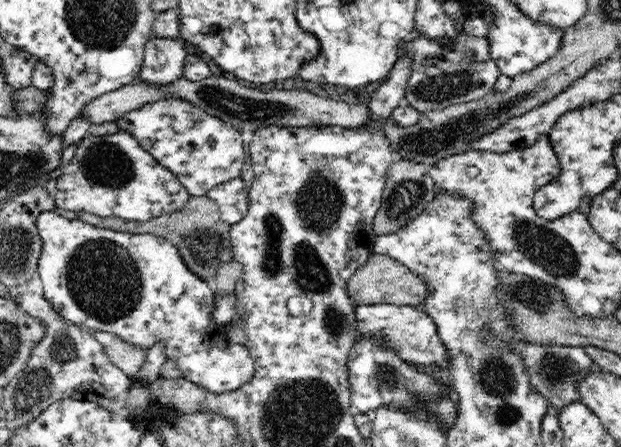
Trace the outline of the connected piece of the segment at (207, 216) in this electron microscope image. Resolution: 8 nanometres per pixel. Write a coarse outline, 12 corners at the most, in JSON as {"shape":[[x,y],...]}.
{"shape":[[207,195],[180,211],[128,222],[100,219],[98,227],[150,233],[177,247],[204,280],[231,260],[231,225]]}

